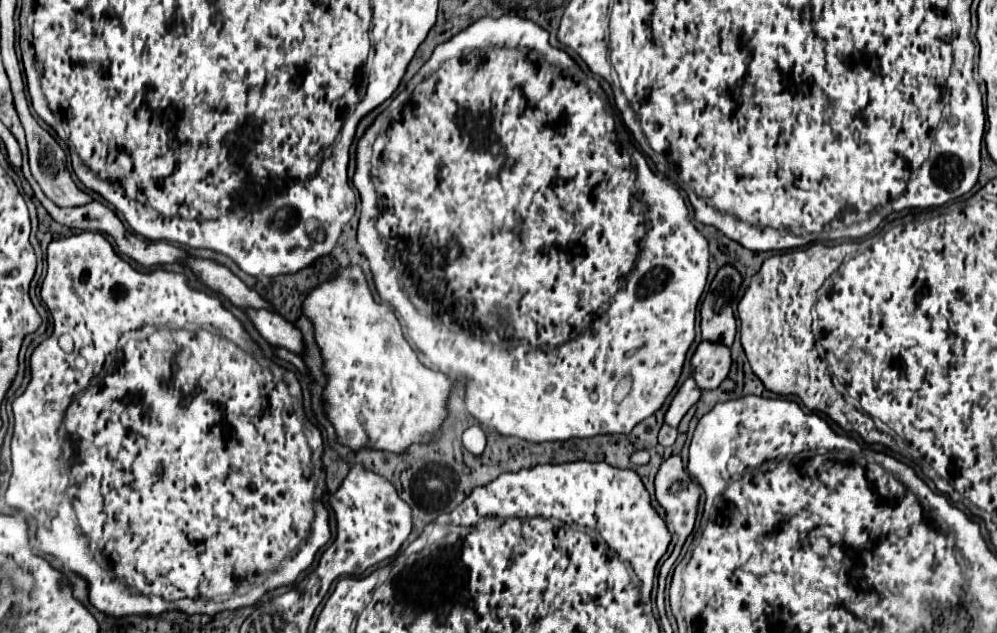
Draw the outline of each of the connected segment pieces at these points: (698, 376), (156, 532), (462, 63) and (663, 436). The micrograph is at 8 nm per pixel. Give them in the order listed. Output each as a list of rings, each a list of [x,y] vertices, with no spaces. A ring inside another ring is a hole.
[[[703,341],[691,357],[693,379],[701,391],[717,389],[727,377],[729,367],[731,353],[725,345],[709,345],[709,341]]]
[[[81,233],[81,235],[71,235],[71,237],[65,237],[65,239],[55,239],[55,241],[49,243],[49,247],[47,247],[47,275],[45,275],[43,285],[41,285],[41,299],[43,299],[43,303],[47,305],[47,309],[49,309],[49,313],[51,313],[51,317],[53,317],[53,333],[51,333],[49,339],[45,339],[45,341],[33,351],[33,355],[31,355],[31,383],[29,383],[29,387],[25,389],[25,393],[13,401],[13,415],[15,415],[15,433],[13,433],[13,441],[11,441],[13,475],[11,475],[9,489],[7,489],[7,493],[5,493],[7,503],[9,503],[11,507],[15,507],[17,511],[21,511],[23,515],[27,515],[27,517],[33,521],[33,525],[35,525],[35,529],[37,529],[37,539],[39,539],[39,549],[41,549],[41,553],[43,553],[43,555],[53,555],[53,557],[61,559],[73,573],[83,575],[83,577],[87,579],[87,583],[89,583],[89,599],[91,599],[91,603],[93,603],[99,611],[103,611],[103,613],[107,613],[107,615],[113,615],[113,617],[123,617],[123,615],[133,615],[133,613],[135,613],[135,615],[147,615],[147,613],[159,615],[159,613],[163,613],[163,611],[173,611],[173,609],[185,611],[185,613],[189,613],[189,615],[193,615],[193,613],[215,615],[215,613],[225,611],[225,609],[231,609],[231,611],[233,611],[233,609],[239,609],[239,607],[245,607],[245,605],[255,605],[257,601],[261,601],[261,597],[265,595],[267,589],[281,587],[281,585],[291,585],[291,583],[297,579],[297,575],[299,575],[301,571],[305,571],[305,569],[313,563],[315,553],[317,553],[317,551],[319,551],[319,549],[321,549],[321,547],[331,538],[329,513],[327,513],[327,509],[321,505],[321,499],[326,493],[326,484],[321,484],[321,482],[319,482],[320,479],[324,479],[325,475],[321,466],[324,439],[320,432],[318,434],[314,433],[316,426],[313,426],[313,429],[307,430],[309,437],[311,436],[312,438],[305,439],[303,423],[301,423],[297,417],[293,417],[293,413],[291,413],[291,407],[289,407],[291,401],[289,401],[287,385],[285,385],[281,379],[275,379],[275,377],[271,375],[271,371],[261,369],[261,367],[255,363],[255,359],[251,357],[251,353],[257,355],[257,359],[263,361],[263,365],[267,365],[267,367],[271,367],[271,369],[275,369],[275,371],[281,371],[281,369],[279,369],[277,365],[273,365],[271,361],[265,361],[265,359],[263,359],[263,355],[259,353],[259,347],[247,337],[247,333],[243,331],[241,323],[223,307],[221,299],[219,299],[217,295],[207,295],[205,291],[191,287],[191,283],[189,283],[181,273],[173,273],[173,271],[165,271],[165,269],[155,269],[155,271],[147,271],[147,273],[135,271],[127,261],[123,261],[123,259],[113,251],[111,243],[109,243],[101,233]],[[147,325],[149,325],[149,327],[155,327],[155,329],[159,329],[159,331],[155,331],[153,335],[149,335],[149,337],[145,337],[145,339],[129,339],[127,345],[121,349],[121,363],[117,363],[115,369],[109,367],[109,369],[97,379],[97,385],[93,385],[95,377],[103,371],[107,357],[109,357],[111,353],[117,351],[117,343],[119,343],[121,335],[123,335],[123,333],[129,333],[129,331],[139,331],[139,329],[143,329],[143,327],[147,327]],[[239,347],[245,349],[245,351],[249,351],[249,353],[241,351]],[[63,419],[65,419],[65,427],[71,427],[69,433],[71,433],[71,443],[73,443],[73,447],[75,447],[75,449],[73,449],[73,463],[67,461],[67,459],[63,457],[61,443],[59,443],[59,427],[61,427]],[[303,467],[313,467],[312,473],[303,473]],[[181,599],[192,599],[192,607],[179,605]]]
[[[509,15],[499,19],[483,17],[469,25],[469,29],[457,33],[457,37],[437,45],[429,61],[407,83],[405,91],[377,115],[373,127],[359,141],[357,173],[353,179],[363,205],[357,241],[369,259],[379,297],[401,315],[411,341],[433,367],[467,377],[465,405],[479,423],[497,429],[501,435],[515,435],[535,443],[603,433],[631,433],[639,421],[653,415],[679,381],[687,349],[695,339],[695,311],[709,271],[709,245],[691,223],[680,191],[657,177],[639,151],[627,151],[630,144],[619,141],[617,123],[607,111],[607,101],[591,95],[585,81],[587,75],[579,65],[565,51],[551,47],[549,33],[533,25],[533,21]],[[359,167],[369,167],[365,179],[361,179]],[[619,379],[631,381],[629,391],[621,397]]]
[[[663,425],[661,431],[659,431],[659,437],[657,437],[659,445],[669,447],[669,445],[675,443],[675,439],[677,439],[677,429],[673,429],[673,427],[669,427],[669,425]]]

